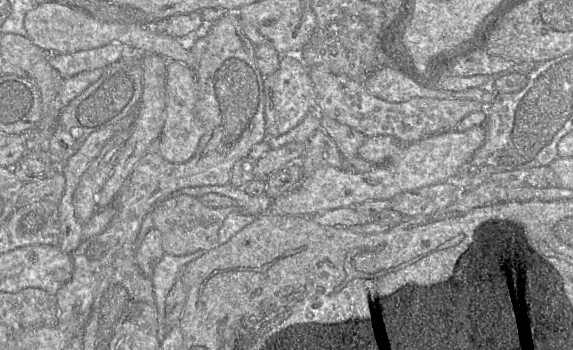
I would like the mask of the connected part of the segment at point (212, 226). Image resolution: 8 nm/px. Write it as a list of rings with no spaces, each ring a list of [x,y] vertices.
[[[176,194],[158,203],[152,210],[152,217],[154,228],[161,233],[164,253],[182,256],[216,248],[220,244],[219,229],[232,211],[228,207],[207,206],[198,197]]]

